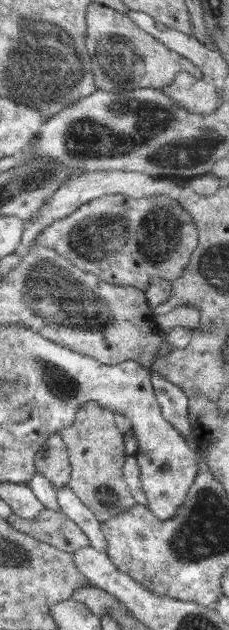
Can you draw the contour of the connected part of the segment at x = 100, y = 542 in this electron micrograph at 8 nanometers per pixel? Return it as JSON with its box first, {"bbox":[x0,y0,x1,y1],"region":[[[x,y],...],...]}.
{"bbox":[57,485,108,553],"region":[[[67,485],[57,490],[58,506],[70,520],[74,521],[89,538],[90,547],[107,553],[108,543],[101,531],[101,522],[94,513],[74,494]]]}

